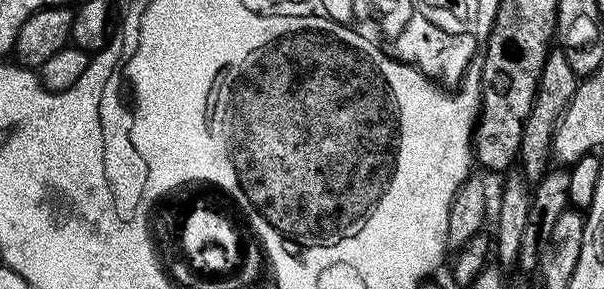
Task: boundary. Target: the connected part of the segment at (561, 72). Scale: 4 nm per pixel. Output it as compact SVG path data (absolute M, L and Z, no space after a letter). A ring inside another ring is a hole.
M559 49L550 50L549 56L543 61L543 73L539 77L539 85L535 93L535 101L531 105L531 113L527 115L527 121L523 125L523 141L519 165L523 170L526 180L536 181L544 177L550 170L551 156L553 154L553 134L557 128L557 122L561 120L562 113L567 109L571 97L575 97L579 76L567 57Z

